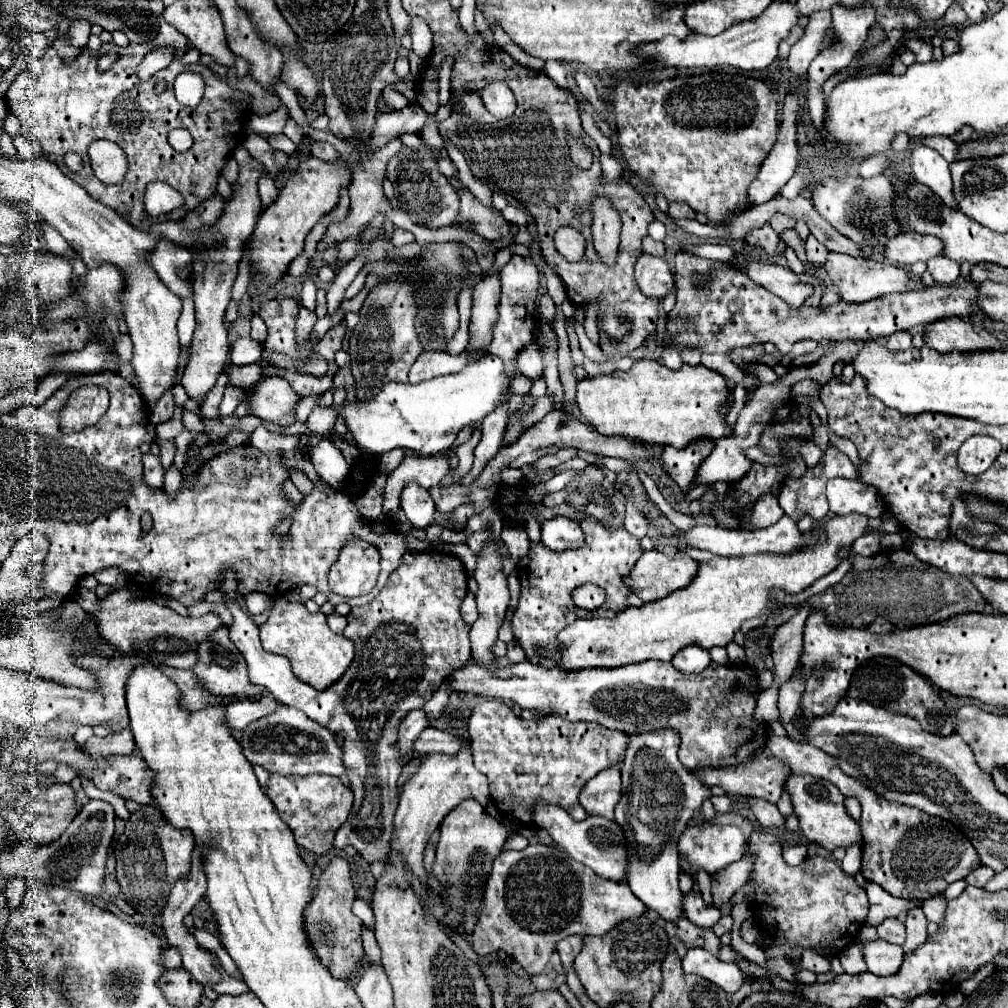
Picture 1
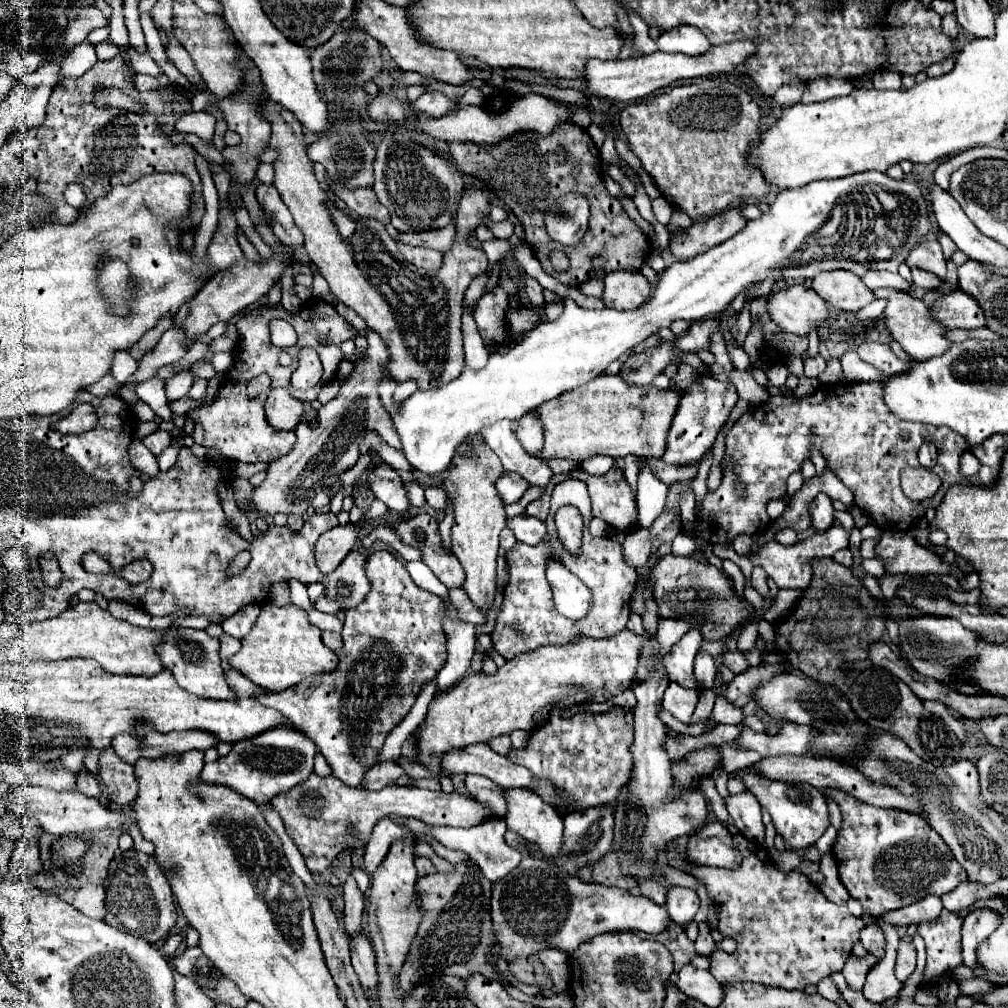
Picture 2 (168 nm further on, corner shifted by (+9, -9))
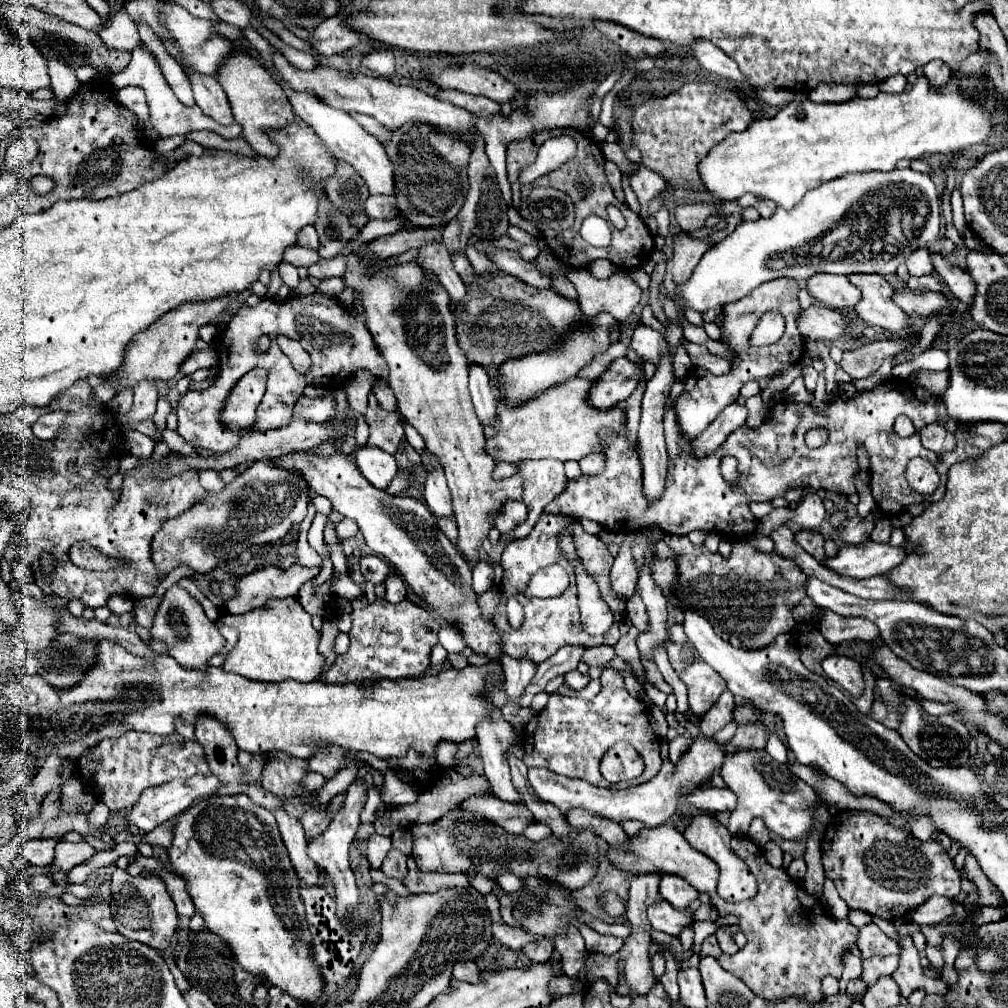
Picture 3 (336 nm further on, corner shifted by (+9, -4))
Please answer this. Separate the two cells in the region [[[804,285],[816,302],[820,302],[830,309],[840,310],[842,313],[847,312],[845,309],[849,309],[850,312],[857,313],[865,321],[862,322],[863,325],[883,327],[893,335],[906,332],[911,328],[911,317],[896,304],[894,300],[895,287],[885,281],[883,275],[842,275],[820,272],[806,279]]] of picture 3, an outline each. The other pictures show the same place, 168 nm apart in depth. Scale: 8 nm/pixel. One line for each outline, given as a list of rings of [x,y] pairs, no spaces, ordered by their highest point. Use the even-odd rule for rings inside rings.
[[[820,272],[813,274],[804,282],[816,302],[837,309],[840,312],[853,312],[855,305],[861,301],[861,290],[849,281],[848,275]]]
[[[851,274],[848,277],[861,290],[861,301],[853,313],[865,321],[863,325],[883,327],[893,335],[911,328],[911,317],[896,304],[895,287],[885,281],[883,275]]]

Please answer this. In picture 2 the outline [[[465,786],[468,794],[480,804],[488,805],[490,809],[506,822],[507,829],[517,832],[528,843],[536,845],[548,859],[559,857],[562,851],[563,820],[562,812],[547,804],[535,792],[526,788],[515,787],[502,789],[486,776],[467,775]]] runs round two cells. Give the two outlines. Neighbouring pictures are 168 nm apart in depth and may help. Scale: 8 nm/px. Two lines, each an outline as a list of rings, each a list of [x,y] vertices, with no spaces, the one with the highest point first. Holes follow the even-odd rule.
[[[467,775],[465,786],[468,794],[475,798],[480,804],[488,805],[490,809],[499,816],[506,816],[507,804],[504,789],[491,781],[486,776]]]
[[[515,787],[504,789],[504,796],[507,804],[506,816],[503,820],[506,822],[507,829],[517,832],[528,843],[536,845],[548,859],[559,857],[562,851],[563,820],[562,812],[557,811],[555,807],[547,804],[535,792],[526,788]]]

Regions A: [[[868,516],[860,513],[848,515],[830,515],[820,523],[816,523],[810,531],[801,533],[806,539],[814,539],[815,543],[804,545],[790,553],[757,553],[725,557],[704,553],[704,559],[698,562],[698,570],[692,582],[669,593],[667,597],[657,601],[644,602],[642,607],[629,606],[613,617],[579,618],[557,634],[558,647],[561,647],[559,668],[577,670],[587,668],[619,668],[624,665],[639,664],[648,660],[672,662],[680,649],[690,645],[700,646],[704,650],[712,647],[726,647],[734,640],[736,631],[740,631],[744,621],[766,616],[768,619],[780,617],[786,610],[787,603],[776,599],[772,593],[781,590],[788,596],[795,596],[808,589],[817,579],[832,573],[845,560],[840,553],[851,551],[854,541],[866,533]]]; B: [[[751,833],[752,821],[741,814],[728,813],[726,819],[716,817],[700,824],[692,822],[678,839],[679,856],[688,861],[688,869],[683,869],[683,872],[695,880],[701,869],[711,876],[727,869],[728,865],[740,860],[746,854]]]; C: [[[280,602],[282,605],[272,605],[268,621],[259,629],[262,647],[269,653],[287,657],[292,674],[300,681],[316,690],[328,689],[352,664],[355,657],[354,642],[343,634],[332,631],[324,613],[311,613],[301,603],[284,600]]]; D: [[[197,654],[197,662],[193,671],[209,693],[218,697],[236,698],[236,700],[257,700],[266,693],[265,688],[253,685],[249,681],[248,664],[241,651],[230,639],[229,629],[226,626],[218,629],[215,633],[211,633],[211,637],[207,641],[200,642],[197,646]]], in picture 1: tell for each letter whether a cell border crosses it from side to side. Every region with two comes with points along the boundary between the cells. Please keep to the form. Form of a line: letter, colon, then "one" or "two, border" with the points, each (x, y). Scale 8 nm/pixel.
A: one
B: one
C: one
D: one

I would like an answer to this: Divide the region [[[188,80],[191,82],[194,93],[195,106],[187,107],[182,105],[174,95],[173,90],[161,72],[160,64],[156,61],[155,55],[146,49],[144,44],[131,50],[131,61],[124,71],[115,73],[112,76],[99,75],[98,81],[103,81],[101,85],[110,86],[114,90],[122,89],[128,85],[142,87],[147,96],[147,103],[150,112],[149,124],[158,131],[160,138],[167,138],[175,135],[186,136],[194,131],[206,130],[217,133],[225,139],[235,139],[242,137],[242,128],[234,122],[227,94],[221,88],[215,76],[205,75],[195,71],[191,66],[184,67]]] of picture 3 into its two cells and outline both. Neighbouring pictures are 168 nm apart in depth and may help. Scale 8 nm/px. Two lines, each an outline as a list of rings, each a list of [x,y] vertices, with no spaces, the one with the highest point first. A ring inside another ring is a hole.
[[[140,44],[139,47],[131,50],[131,61],[129,61],[124,71],[115,73],[112,76],[99,75],[98,81],[103,81],[101,85],[110,86],[114,90],[122,89],[122,87],[128,85],[142,87],[147,96],[150,112],[148,122],[158,131],[160,138],[170,138],[175,135],[186,136],[188,133],[201,130],[217,133],[217,135],[229,140],[242,137],[242,128],[237,122],[229,125],[220,125],[217,121],[211,120],[211,117],[205,115],[198,105],[195,104],[195,106],[192,107],[182,105],[165,80],[165,76],[163,76],[163,72],[161,72],[160,64],[156,61],[155,55],[153,55],[149,49],[146,49],[144,44]]]
[[[191,66],[184,67],[184,70],[191,82],[196,105],[201,108],[201,111],[220,125],[233,123],[233,112],[227,94],[225,94],[215,76],[199,73]]]

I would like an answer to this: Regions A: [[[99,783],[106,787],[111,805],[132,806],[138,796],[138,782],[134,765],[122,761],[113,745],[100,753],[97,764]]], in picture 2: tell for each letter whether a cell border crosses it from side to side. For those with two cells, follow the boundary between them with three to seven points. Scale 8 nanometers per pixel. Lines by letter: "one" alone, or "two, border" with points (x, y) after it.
A: one

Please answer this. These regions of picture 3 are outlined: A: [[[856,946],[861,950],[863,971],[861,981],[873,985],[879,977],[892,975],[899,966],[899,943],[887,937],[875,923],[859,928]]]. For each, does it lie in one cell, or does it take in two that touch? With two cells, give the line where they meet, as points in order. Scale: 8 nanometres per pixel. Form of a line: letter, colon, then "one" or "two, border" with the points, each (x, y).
A: two, border (897, 955), (873, 955), (862, 959)

